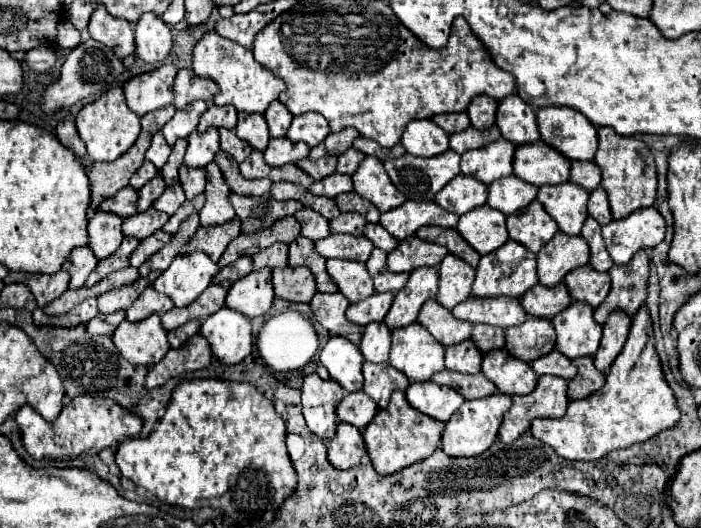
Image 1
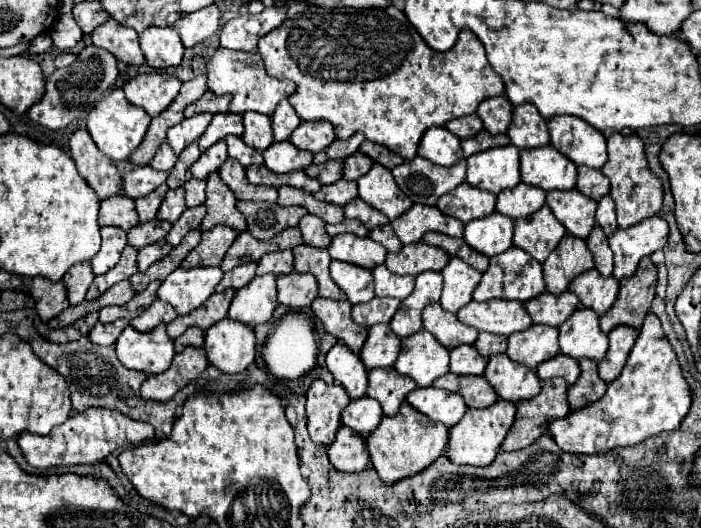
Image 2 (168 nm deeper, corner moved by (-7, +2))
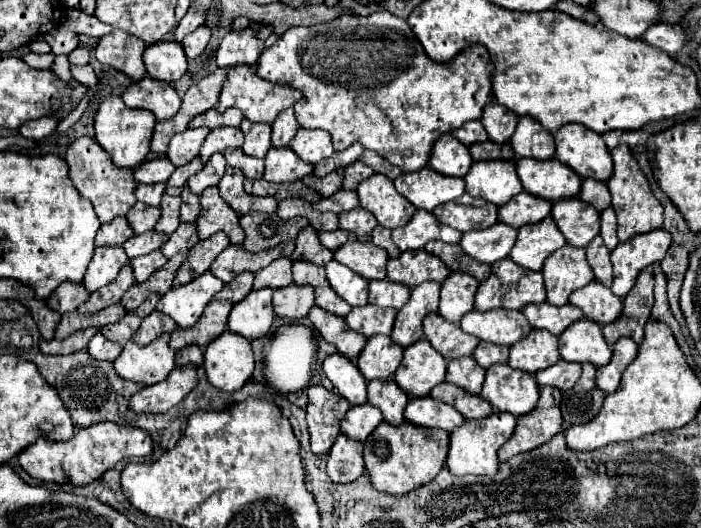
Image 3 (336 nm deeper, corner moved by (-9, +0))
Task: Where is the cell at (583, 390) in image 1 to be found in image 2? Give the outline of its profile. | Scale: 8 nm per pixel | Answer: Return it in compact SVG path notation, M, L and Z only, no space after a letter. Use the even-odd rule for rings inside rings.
M579 359L581 375L567 391L567 401L571 411L593 405L607 391L607 383L597 375L597 363L591 359Z

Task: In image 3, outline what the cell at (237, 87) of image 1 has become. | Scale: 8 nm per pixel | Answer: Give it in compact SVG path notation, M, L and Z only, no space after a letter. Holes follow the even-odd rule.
M235 65L227 69L227 79L221 87L221 95L219 95L219 103L217 109L225 111L229 107L237 107L241 109L241 113L245 115L245 119L249 121L261 121L261 123L273 123L275 117L287 109L293 107L297 101L301 99L301 91L289 85L279 85L279 83L271 83L261 79L257 73L251 71L251 65Z

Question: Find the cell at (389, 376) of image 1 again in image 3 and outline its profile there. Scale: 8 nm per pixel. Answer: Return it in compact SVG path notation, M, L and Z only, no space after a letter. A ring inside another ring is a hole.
M377 379L367 383L369 403L383 411L383 417L391 425L401 425L405 405L409 403L409 395L393 381L393 379Z

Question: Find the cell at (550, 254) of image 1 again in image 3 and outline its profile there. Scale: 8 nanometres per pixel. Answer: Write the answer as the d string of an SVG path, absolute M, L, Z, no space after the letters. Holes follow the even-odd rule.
M565 245L551 253L545 259L541 273L545 277L547 303L551 305L565 305L575 289L581 289L595 279L585 249L573 245Z

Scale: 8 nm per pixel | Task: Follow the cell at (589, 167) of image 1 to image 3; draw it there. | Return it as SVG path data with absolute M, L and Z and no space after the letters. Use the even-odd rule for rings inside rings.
M583 179L579 197L585 203L593 205L595 209L599 209L599 211L603 211L603 209L607 209L611 205L611 193L609 193L607 185L597 181L597 179Z

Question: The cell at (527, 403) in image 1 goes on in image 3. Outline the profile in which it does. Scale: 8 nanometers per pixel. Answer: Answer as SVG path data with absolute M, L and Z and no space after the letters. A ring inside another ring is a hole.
M541 387L537 407L531 413L517 417L513 437L499 449L499 461L507 461L517 453L531 451L547 443L559 431L563 431L561 391L555 387Z

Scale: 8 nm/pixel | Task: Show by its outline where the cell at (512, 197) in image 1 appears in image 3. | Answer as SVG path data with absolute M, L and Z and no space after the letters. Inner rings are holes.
M519 193L507 205L499 207L499 221L507 223L515 229L527 223L537 223L551 213L551 203L543 201L543 197L533 197L531 193Z

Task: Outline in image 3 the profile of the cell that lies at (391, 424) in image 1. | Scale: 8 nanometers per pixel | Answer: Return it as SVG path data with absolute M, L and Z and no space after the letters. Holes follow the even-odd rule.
M383 421L363 443L365 451L365 467L369 471L371 483L377 491L389 493L389 495L401 495L411 489L417 489L441 471L447 459L447 449L449 449L449 433L443 429L425 429L419 425L413 425L409 421L401 425L389 425Z

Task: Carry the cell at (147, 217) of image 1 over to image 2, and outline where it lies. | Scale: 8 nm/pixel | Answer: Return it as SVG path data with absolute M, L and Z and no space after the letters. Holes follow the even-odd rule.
M153 219L153 221L147 221L147 223L139 223L127 233L127 243L133 245L135 249L141 249L141 247L153 245L159 239L163 239L169 233L169 229L171 229L171 223L159 221L159 219Z

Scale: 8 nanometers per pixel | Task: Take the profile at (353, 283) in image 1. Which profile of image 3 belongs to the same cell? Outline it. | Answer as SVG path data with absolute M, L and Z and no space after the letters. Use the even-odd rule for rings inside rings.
M331 259L325 265L325 271L329 285L341 299L345 299L351 307L367 305L367 279L363 279L361 275L357 275L355 271L351 271L335 259Z

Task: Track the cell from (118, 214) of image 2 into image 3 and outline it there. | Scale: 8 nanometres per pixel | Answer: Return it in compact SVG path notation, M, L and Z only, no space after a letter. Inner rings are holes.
M115 217L113 221L101 225L101 229L97 231L95 243L97 245L123 245L133 235L135 233L133 233L127 217Z

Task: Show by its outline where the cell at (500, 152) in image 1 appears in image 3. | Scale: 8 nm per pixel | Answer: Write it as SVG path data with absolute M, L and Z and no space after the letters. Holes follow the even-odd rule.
M489 159L471 165L465 175L467 193L483 197L489 203L505 205L511 197L523 191L523 185L515 171L515 159Z

